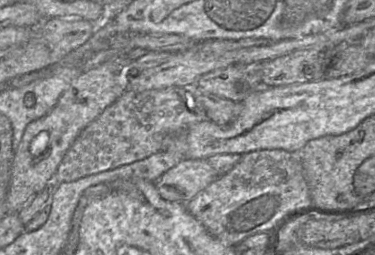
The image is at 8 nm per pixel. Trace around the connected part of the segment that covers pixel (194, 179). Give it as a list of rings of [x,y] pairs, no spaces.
[[[183,159],[161,175],[155,185],[163,199],[187,203],[217,178],[207,159]]]

